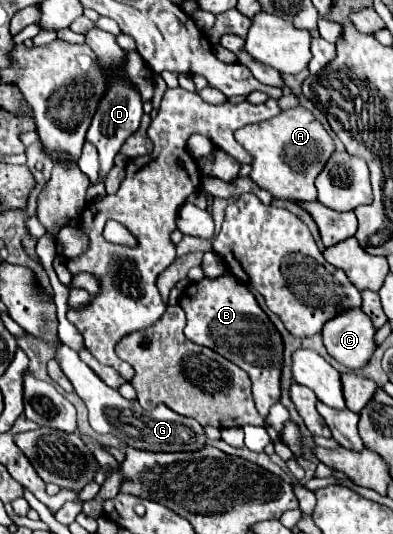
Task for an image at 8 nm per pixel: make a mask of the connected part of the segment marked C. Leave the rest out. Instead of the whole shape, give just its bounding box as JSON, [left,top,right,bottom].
[322,310,376,370]

